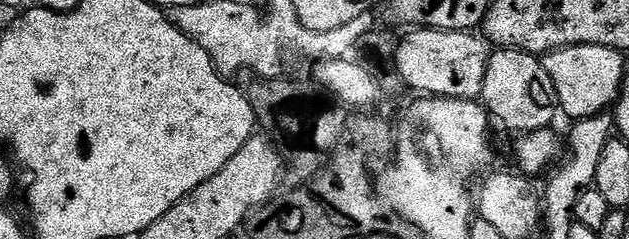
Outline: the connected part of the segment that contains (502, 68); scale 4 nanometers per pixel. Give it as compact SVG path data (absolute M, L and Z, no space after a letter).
M496 49L485 72L481 102L498 125L500 122L505 129L516 130L519 136L556 125L555 114L559 110L559 102L555 99L553 80L549 80L549 72L545 72L542 61L534 54Z

